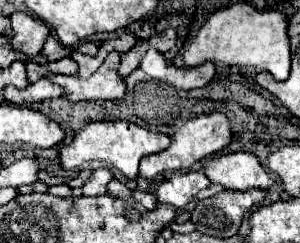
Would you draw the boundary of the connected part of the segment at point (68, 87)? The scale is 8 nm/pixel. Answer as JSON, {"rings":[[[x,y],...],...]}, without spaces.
{"rings":[[[112,51],[106,57],[106,61],[98,67],[98,71],[90,75],[90,79],[52,75],[50,81],[60,85],[72,103],[94,101],[94,99],[116,99],[122,97],[126,89],[124,79],[118,77],[118,65],[120,65],[120,55]]]}

